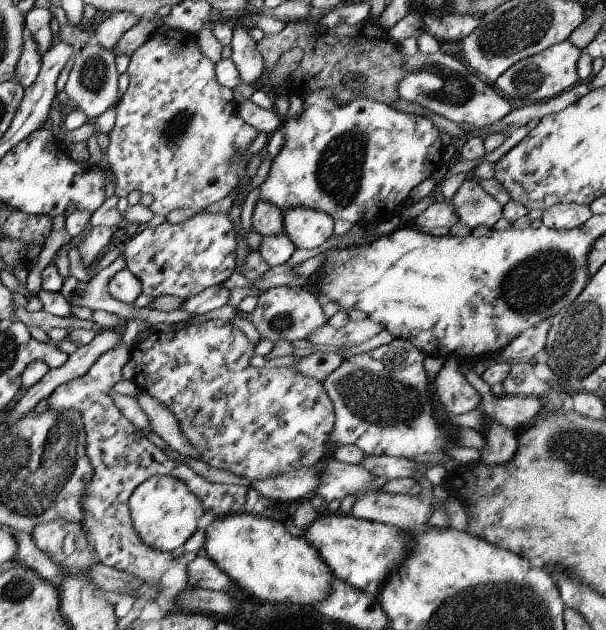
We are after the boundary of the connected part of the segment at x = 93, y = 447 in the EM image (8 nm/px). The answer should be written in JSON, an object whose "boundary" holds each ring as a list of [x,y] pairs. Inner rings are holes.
{"boundary":[[[122,340],[114,344],[108,352],[100,354],[98,360],[88,368],[88,372],[76,380],[70,380],[62,386],[58,386],[48,396],[48,408],[64,414],[80,412],[82,418],[82,430],[86,438],[86,456],[92,466],[92,478],[88,482],[88,488],[84,488],[84,508],[82,508],[82,528],[88,536],[90,548],[98,554],[96,558],[100,564],[118,570],[120,574],[132,574],[138,584],[144,588],[160,588],[156,604],[160,610],[174,614],[178,612],[176,604],[180,594],[186,590],[192,590],[186,576],[186,558],[178,558],[174,552],[160,552],[152,546],[146,546],[140,542],[132,528],[130,512],[128,512],[128,500],[136,486],[140,486],[150,476],[172,476],[180,482],[184,482],[186,490],[192,492],[192,496],[198,498],[204,514],[212,514],[214,518],[220,518],[224,514],[254,514],[260,516],[264,510],[278,508],[280,504],[268,498],[262,498],[256,490],[244,488],[244,486],[232,486],[232,484],[210,484],[196,472],[192,472],[186,464],[172,462],[164,456],[160,448],[156,448],[152,442],[148,442],[146,434],[142,430],[136,430],[114,406],[110,398],[110,388],[122,380],[122,366],[130,360],[132,348],[128,348]]]}

